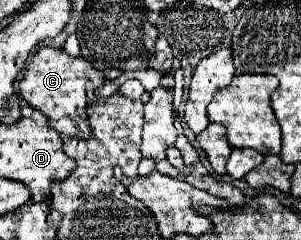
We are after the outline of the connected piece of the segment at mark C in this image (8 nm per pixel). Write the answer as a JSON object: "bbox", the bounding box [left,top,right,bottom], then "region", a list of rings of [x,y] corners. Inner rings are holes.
{"bbox":[19,47,105,137],"region":[[[39,47],[33,59],[29,61],[23,79],[19,81],[19,95],[37,111],[41,111],[49,125],[61,133],[61,135],[79,135],[89,137],[89,121],[87,121],[87,95],[85,85],[93,83],[95,87],[101,87],[105,83],[103,73],[93,69],[89,61],[83,57],[71,57],[63,49],[55,47]],[[91,73],[91,79],[87,79]]]}

